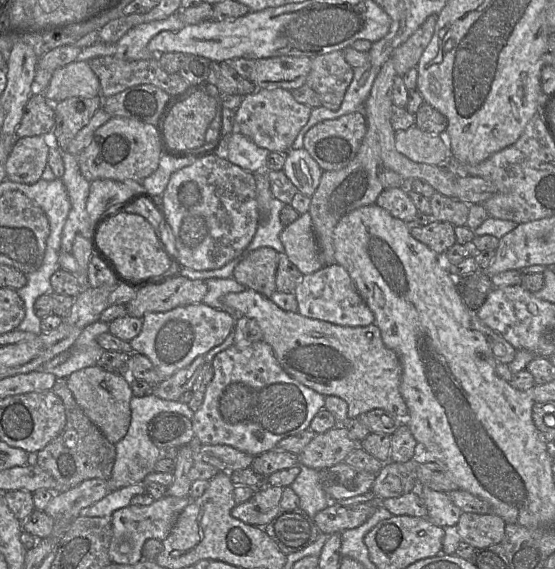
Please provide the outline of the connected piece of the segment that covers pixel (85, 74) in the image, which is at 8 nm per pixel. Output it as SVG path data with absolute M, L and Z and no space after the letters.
M74 61L52 73L45 98L58 103L71 97L92 98L101 95L100 81L87 61Z

